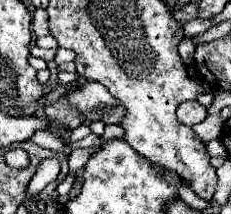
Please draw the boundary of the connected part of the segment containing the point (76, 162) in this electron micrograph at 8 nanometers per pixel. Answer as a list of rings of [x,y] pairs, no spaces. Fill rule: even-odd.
[[[74,149],[72,153],[70,153],[70,171],[74,171],[74,173],[78,173],[78,171],[82,171],[84,169],[84,165],[88,163],[88,159],[90,159],[90,155],[94,155],[96,151],[92,149]]]

